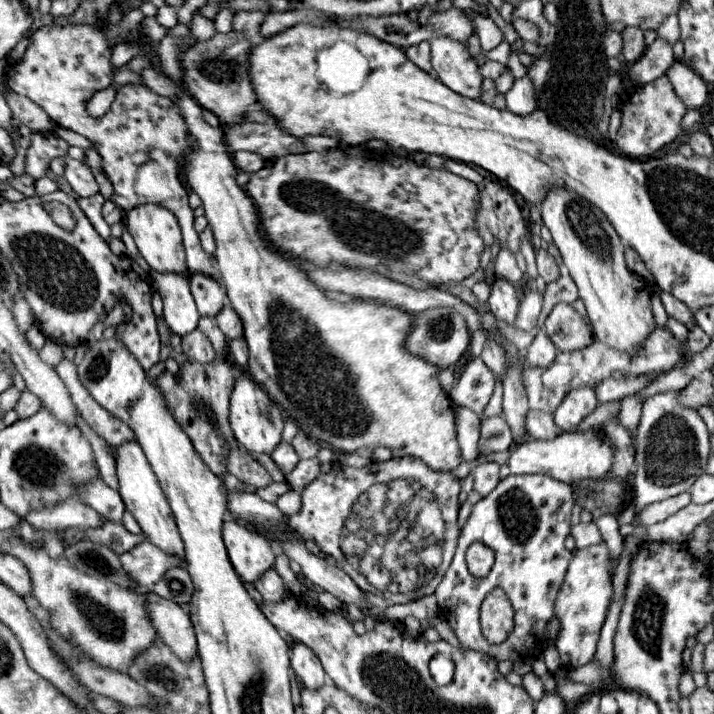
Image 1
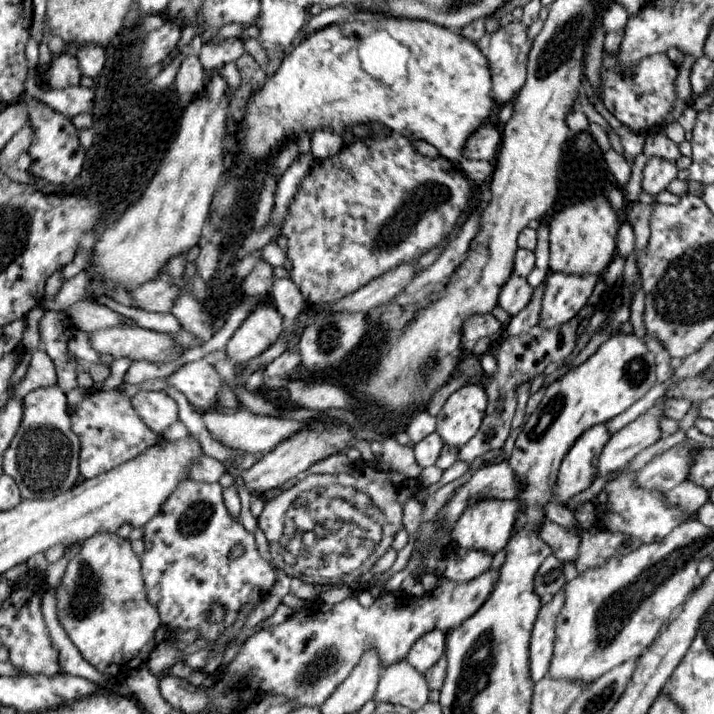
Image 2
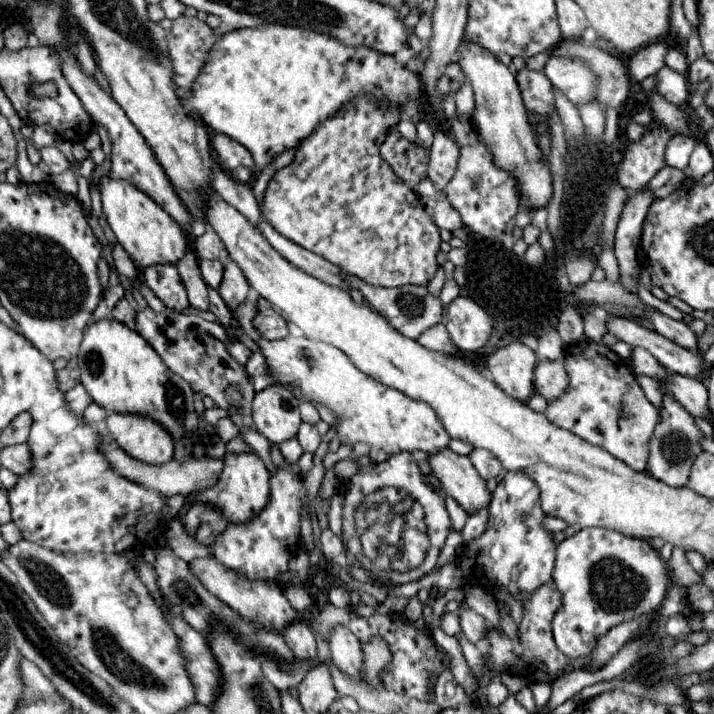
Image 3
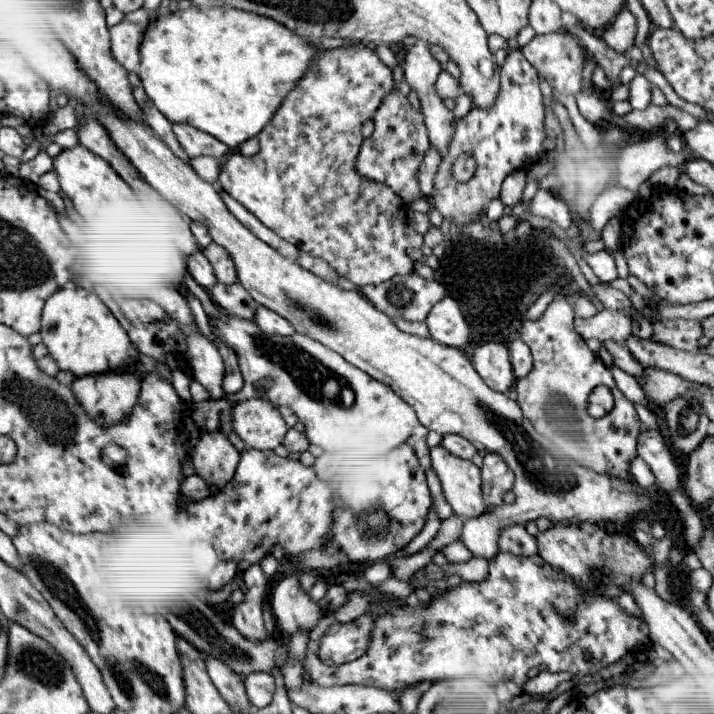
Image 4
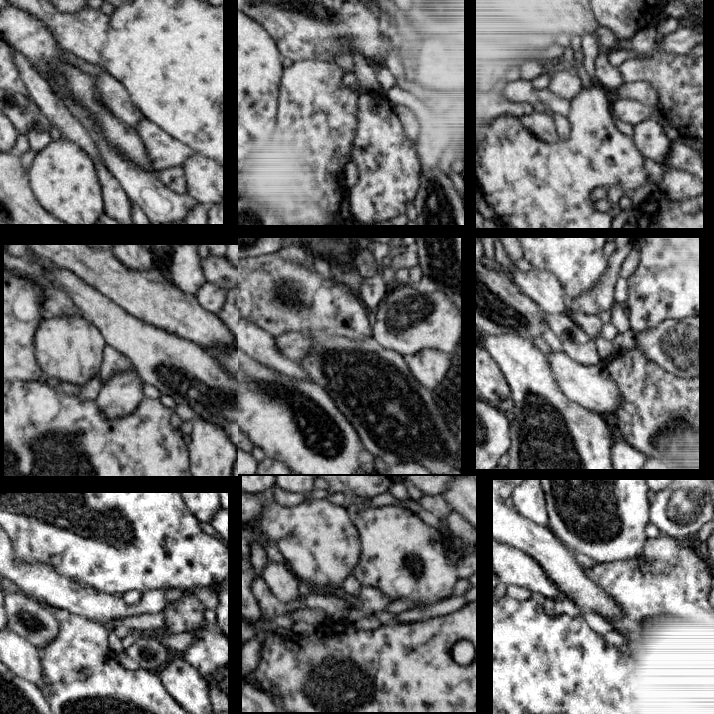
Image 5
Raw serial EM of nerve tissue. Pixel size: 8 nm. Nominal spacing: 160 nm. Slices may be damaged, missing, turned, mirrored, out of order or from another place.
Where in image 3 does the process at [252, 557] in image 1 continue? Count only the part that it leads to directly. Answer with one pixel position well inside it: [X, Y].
[243, 489]

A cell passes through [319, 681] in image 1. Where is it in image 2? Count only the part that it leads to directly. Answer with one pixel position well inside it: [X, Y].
[430, 648]

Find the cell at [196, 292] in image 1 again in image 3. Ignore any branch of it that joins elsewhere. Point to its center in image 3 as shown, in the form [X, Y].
[233, 290]

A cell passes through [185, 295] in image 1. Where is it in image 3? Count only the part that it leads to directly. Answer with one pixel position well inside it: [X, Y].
[163, 281]

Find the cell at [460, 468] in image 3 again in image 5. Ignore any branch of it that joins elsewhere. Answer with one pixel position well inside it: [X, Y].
[513, 567]

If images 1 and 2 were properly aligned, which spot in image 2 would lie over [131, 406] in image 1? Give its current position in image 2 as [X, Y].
[589, 413]

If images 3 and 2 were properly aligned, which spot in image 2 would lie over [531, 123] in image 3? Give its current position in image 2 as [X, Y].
[182, 115]

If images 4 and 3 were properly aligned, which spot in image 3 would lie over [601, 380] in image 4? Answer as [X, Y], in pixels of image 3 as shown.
[633, 383]

